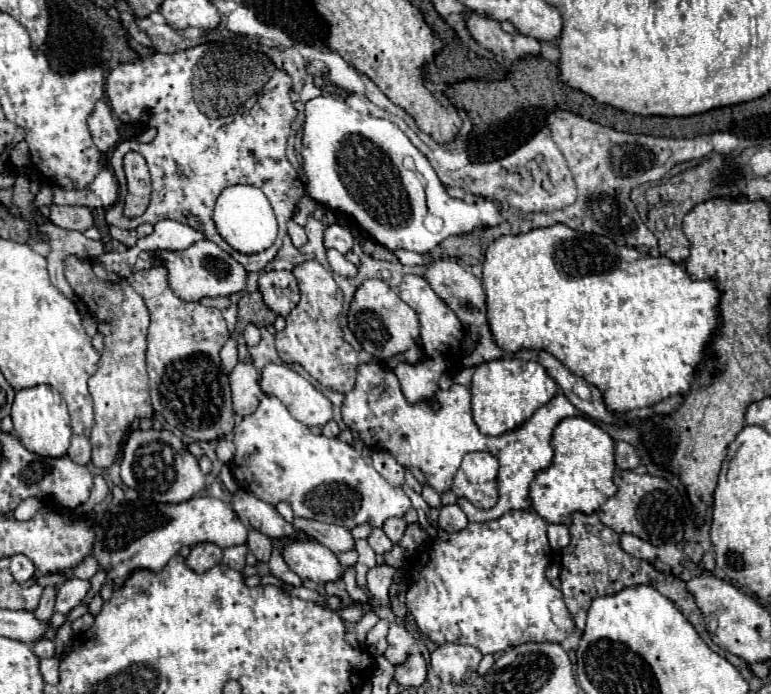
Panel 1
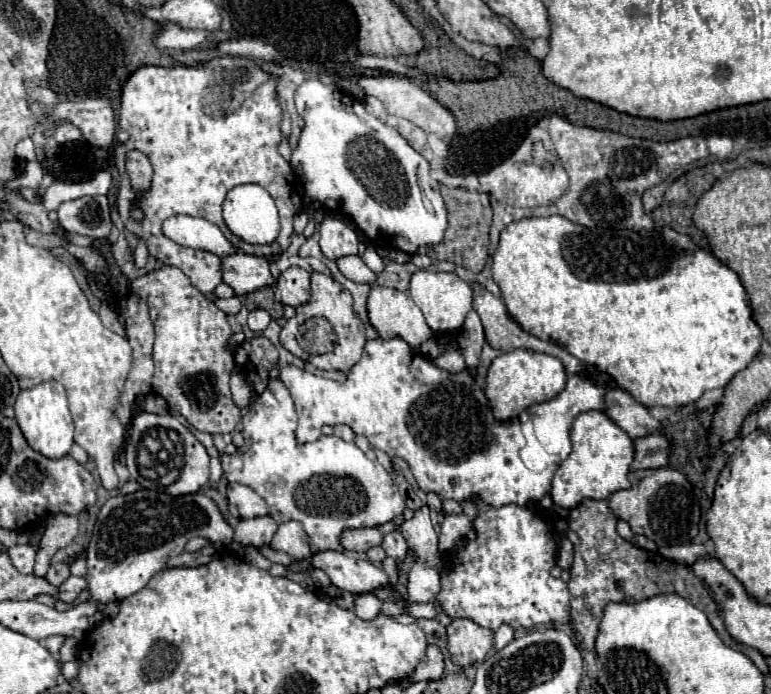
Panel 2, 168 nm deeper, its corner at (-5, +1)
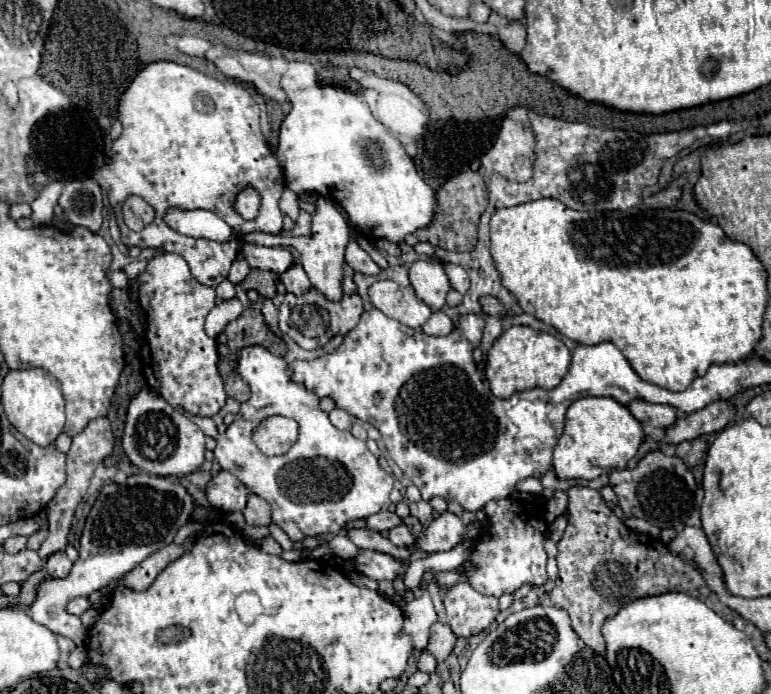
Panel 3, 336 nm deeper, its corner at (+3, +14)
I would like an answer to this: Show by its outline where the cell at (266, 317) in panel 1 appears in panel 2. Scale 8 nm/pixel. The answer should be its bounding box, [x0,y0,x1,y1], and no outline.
[245,287,283,319]

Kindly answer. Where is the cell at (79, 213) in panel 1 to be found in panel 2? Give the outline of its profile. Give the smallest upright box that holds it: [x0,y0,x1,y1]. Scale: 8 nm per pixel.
[57,195,113,239]

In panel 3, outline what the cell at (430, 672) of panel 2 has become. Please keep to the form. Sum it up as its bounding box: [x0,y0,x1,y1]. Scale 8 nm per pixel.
[425,622,457,662]

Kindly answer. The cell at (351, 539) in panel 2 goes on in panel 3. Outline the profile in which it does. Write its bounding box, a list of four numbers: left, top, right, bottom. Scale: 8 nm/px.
[365,512,401,532]

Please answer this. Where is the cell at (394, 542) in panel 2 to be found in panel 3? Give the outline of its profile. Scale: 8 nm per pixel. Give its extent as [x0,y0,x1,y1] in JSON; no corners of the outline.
[389,524,413,546]

